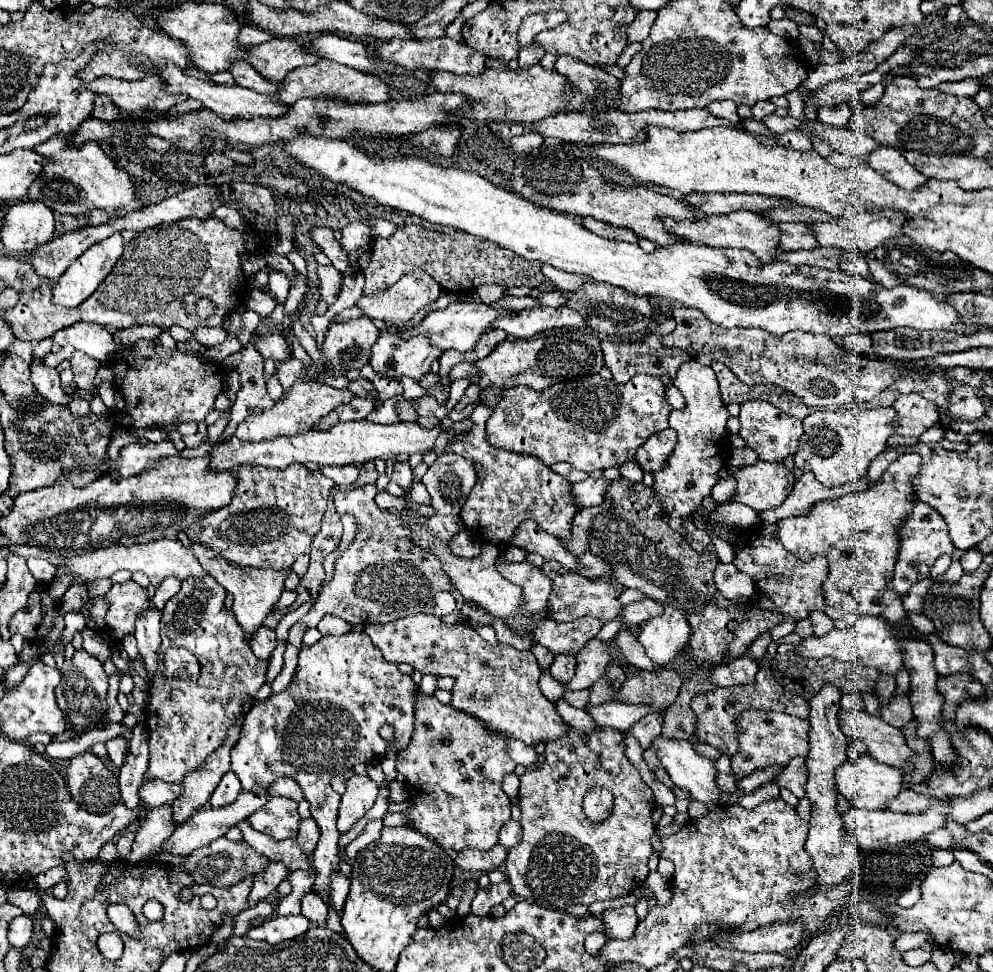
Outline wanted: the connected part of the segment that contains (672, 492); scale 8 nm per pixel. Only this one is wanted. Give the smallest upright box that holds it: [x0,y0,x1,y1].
[653,361,731,533]

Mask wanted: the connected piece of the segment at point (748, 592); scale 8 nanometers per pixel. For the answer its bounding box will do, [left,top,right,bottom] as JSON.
[715,563,755,599]

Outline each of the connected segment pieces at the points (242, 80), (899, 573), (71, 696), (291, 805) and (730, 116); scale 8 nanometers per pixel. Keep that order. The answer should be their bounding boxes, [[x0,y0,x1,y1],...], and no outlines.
[[231,61,281,95],[893,501,953,595],[55,651,107,731],[249,797,299,841],[707,101,739,125]]

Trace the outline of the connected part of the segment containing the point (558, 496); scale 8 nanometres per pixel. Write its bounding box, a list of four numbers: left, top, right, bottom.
[449,409,579,547]

